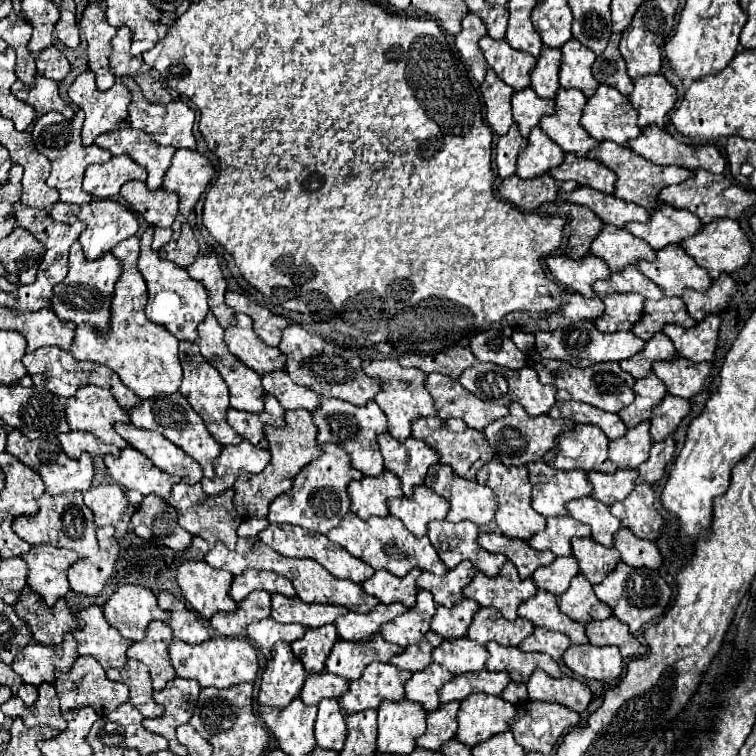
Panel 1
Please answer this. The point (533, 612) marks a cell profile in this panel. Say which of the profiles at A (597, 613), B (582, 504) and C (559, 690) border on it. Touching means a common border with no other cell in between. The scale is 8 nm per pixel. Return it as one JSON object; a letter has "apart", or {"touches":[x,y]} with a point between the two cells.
{"A":{"touches":[568,615]},"B":"apart","C":"apart"}

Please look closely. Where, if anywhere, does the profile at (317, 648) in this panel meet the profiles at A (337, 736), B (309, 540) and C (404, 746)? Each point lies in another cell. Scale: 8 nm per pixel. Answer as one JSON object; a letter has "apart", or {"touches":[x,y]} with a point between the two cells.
{"A":"apart","B":"apart","C":"apart"}

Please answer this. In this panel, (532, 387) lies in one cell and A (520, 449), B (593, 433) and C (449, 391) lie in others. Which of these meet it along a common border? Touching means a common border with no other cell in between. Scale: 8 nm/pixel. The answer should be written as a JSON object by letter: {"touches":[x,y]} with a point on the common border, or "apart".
{"A":{"touches":[525,409]},"B":"apart","C":{"touches":[479,397]}}

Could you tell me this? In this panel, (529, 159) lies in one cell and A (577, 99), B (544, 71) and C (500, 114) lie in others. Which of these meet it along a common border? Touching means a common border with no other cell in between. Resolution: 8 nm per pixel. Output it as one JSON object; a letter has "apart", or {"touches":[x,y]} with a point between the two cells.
{"A":{"touches":[550,138]},"B":"apart","C":"apart"}

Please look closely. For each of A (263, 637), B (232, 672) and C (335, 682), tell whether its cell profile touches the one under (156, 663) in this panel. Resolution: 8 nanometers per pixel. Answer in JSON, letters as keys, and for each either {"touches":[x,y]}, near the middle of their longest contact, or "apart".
{"A":"apart","B":{"touches":[169,659]},"C":"apart"}

